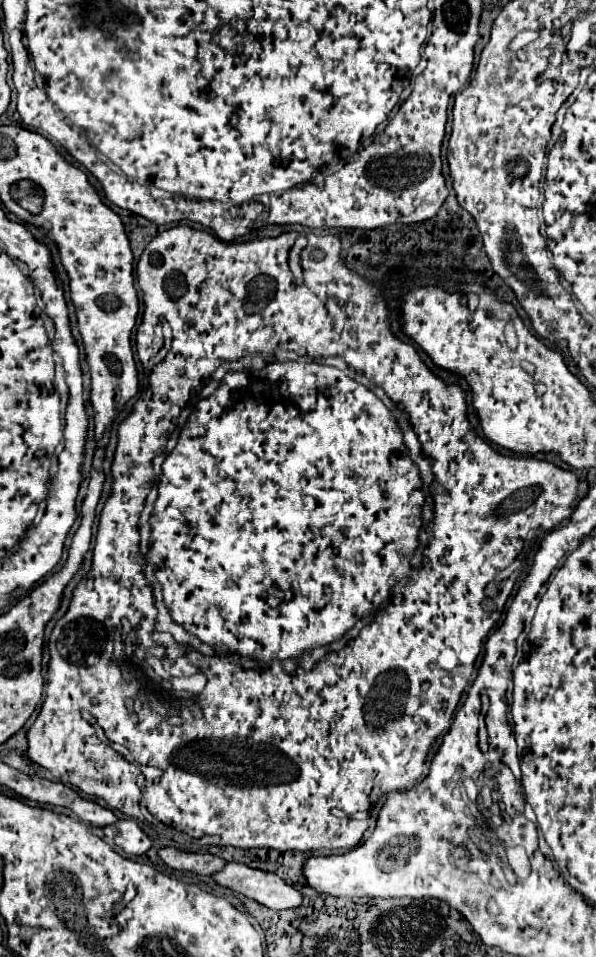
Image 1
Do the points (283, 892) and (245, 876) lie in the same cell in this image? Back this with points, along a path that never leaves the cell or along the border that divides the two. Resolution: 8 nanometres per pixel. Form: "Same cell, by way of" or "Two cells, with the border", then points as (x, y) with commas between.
Same cell, by way of (264, 887)

